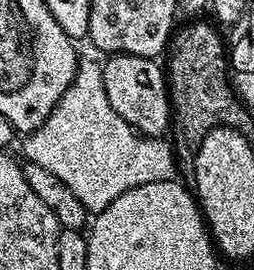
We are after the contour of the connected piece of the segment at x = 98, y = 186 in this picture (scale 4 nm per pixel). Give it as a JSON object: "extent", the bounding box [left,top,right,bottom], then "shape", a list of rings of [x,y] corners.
{"extent":[24,61,175,212],"shape":[[[78,61],[77,75],[51,116],[24,139],[24,157],[39,168],[47,168],[51,176],[59,176],[89,212],[107,208],[139,184],[170,181],[175,167],[174,147],[164,137],[146,138],[111,108],[107,92],[103,92],[101,68],[100,61]]]}

